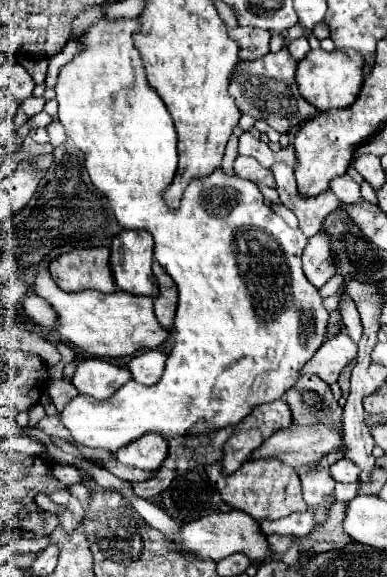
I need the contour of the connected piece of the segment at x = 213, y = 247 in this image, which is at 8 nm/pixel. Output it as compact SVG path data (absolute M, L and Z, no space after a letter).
M98 20L96 24L92 24L82 36L80 36L80 44L82 50L74 56L72 62L68 62L66 66L60 68L58 74L58 82L54 86L56 90L56 100L58 100L58 120L64 124L68 138L84 152L86 158L86 170L92 178L92 184L104 192L114 208L114 214L120 222L120 226L124 226L126 230L134 230L134 228L144 228L154 236L154 258L162 264L162 268L174 278L174 282L178 284L178 310L176 310L176 318L174 318L174 348L168 356L166 362L166 370L162 374L162 380L154 386L142 386L134 380L130 380L126 386L122 386L110 400L96 400L92 396L84 396L78 394L60 414L62 424L70 430L72 438L88 448L104 448L110 452L116 452L118 448L146 436L146 434L160 434L166 440L172 438L182 438L190 434L190 428L198 422L208 424L210 430L220 430L220 428L228 428L234 426L238 422L242 422L256 406L260 404L268 404L268 402L276 402L280 400L290 388L296 386L296 380L300 376L300 370L304 368L304 364L316 354L316 350L322 346L322 342L326 340L326 328L328 328L328 318L330 312L324 308L324 298L320 296L320 292L308 282L308 278L302 272L302 264L300 264L300 256L302 250L306 246L306 238L304 234L300 234L300 228L290 228L280 216L276 216L266 204L264 204L264 196L260 194L258 186L242 180L238 176L230 178L226 176L222 170L212 172L212 176L202 178L202 180L194 180L189 184L182 196L180 208L178 210L170 210L162 198L162 192L170 186L172 182L172 174L176 172L178 165L178 138L176 130L174 130L174 122L164 106L164 102L158 98L158 94L148 86L146 76L144 76L144 66L140 62L140 52L134 48L132 36L140 30L140 22L138 24L126 24L126 20Z

